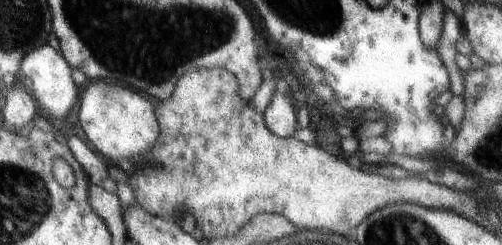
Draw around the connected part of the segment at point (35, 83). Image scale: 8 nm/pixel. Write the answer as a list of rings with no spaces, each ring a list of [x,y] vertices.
[[[44,43],[40,48],[26,54],[20,66],[20,78],[28,78],[32,82],[32,97],[38,104],[40,111],[48,110],[48,114],[62,120],[77,103],[78,88],[72,81],[72,67],[66,62],[60,51],[54,50],[52,46]]]

